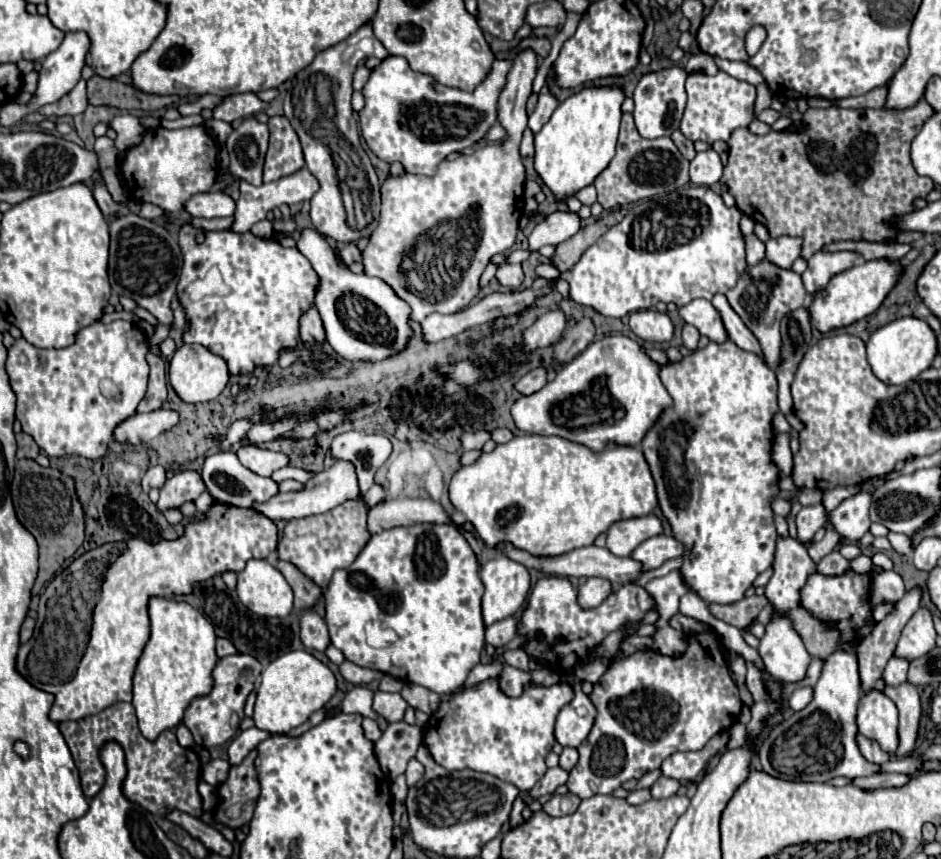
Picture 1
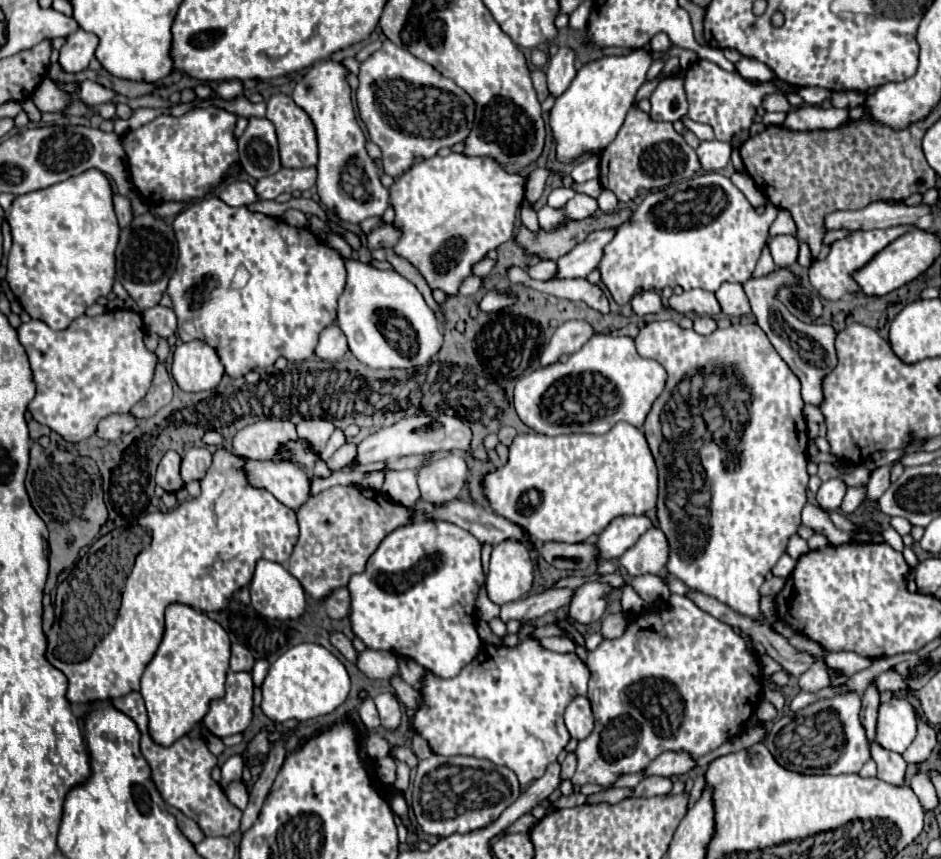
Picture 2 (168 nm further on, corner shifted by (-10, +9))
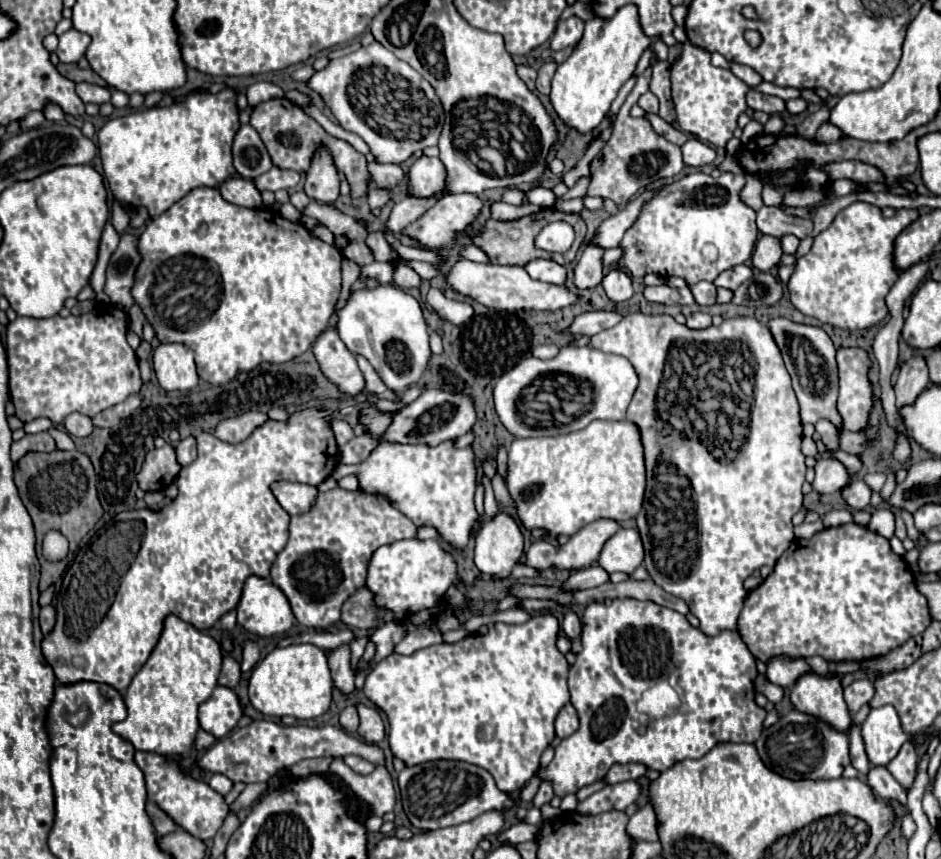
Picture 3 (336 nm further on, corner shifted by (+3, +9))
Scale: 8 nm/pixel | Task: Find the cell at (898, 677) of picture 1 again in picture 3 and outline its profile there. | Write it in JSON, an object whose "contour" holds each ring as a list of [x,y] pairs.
{"contour":[[[857,680],[851,686],[845,688],[845,702],[849,706],[849,712],[855,714],[863,704],[867,704],[873,698],[873,682],[871,680]]]}

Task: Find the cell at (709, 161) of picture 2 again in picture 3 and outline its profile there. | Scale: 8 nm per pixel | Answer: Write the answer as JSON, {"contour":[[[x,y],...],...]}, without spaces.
{"contour":[[[689,138],[683,146],[683,160],[687,166],[693,166],[693,168],[703,168],[703,166],[709,166],[713,164],[715,160],[715,150],[713,146],[697,140],[697,138]]]}

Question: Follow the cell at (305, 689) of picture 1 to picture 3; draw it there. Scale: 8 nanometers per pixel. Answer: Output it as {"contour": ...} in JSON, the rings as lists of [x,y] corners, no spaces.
{"contour":[[[291,644],[285,648],[273,648],[251,672],[249,700],[263,716],[281,718],[295,716],[297,720],[309,720],[325,714],[331,706],[333,680],[327,666],[325,650],[313,644]]]}

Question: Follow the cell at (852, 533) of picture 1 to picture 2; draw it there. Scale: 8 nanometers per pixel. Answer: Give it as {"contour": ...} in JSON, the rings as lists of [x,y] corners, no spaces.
{"contour":[[[896,462],[892,464],[886,464],[886,466],[880,466],[876,468],[872,474],[870,474],[870,480],[868,480],[868,500],[876,500],[884,494],[884,490],[890,486],[890,470]]]}

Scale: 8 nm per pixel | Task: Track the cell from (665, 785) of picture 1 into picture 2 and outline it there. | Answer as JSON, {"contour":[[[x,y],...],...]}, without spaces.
{"contour":[[[646,776],[640,784],[636,784],[632,788],[632,798],[638,798],[638,796],[644,796],[644,798],[650,798],[650,796],[664,796],[668,794],[672,788],[672,780],[670,778],[662,778],[662,776]]]}

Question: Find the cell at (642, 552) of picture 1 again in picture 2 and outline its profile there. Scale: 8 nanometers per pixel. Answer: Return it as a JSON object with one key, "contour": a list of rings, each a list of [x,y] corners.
{"contour":[[[656,526],[646,530],[638,538],[638,542],[620,556],[620,564],[626,568],[630,576],[660,574],[664,572],[666,558],[668,558],[668,542],[662,530],[658,530]]]}

